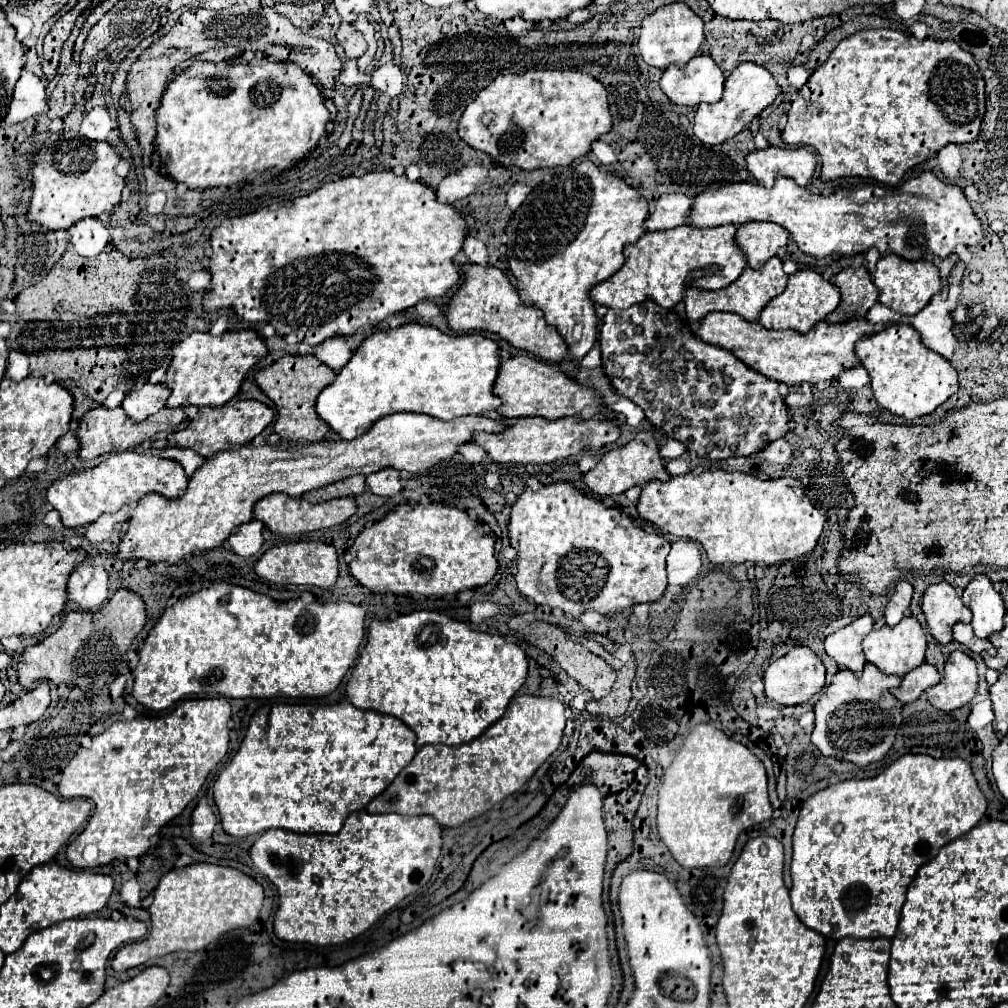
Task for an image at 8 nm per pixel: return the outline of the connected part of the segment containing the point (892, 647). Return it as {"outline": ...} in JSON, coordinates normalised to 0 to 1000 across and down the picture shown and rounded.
{"outline":[[[899,611],[893,619],[889,621],[873,621],[869,625],[865,625],[857,637],[857,651],[861,657],[865,657],[867,661],[871,661],[877,669],[889,669],[889,671],[897,671],[903,665],[907,665],[909,661],[917,659],[917,647],[919,647],[919,631],[917,625],[913,621],[913,617],[907,611]]]}

